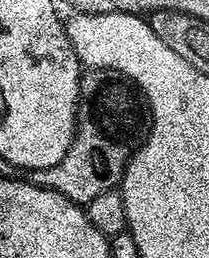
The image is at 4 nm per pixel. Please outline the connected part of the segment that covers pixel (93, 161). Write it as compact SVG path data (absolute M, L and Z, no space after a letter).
M92 69L82 78L81 85L86 96L82 98L75 138L65 159L61 159L57 167L30 170L29 180L85 207L96 195L101 195L101 191L109 191L122 182L129 159L147 138L151 119L143 94L118 73Z

